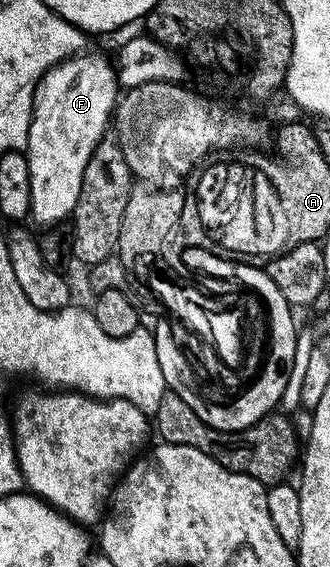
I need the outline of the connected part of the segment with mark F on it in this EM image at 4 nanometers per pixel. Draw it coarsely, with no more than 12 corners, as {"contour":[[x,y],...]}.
{"contour":[[89,52],[49,68],[24,152],[30,216],[73,217],[120,99]]}

